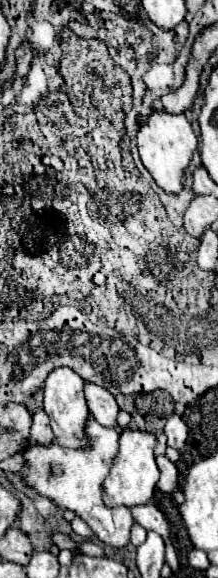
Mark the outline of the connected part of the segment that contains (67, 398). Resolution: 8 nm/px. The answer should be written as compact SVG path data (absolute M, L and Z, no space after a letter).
M59 367L59 369L51 371L51 375L45 381L45 389L43 389L43 405L45 405L45 413L51 419L51 429L55 433L55 441L61 447L65 447L65 449L89 447L89 439L85 435L89 409L87 409L85 395L83 395L83 379L79 379L79 375L75 371L71 371L69 367Z

